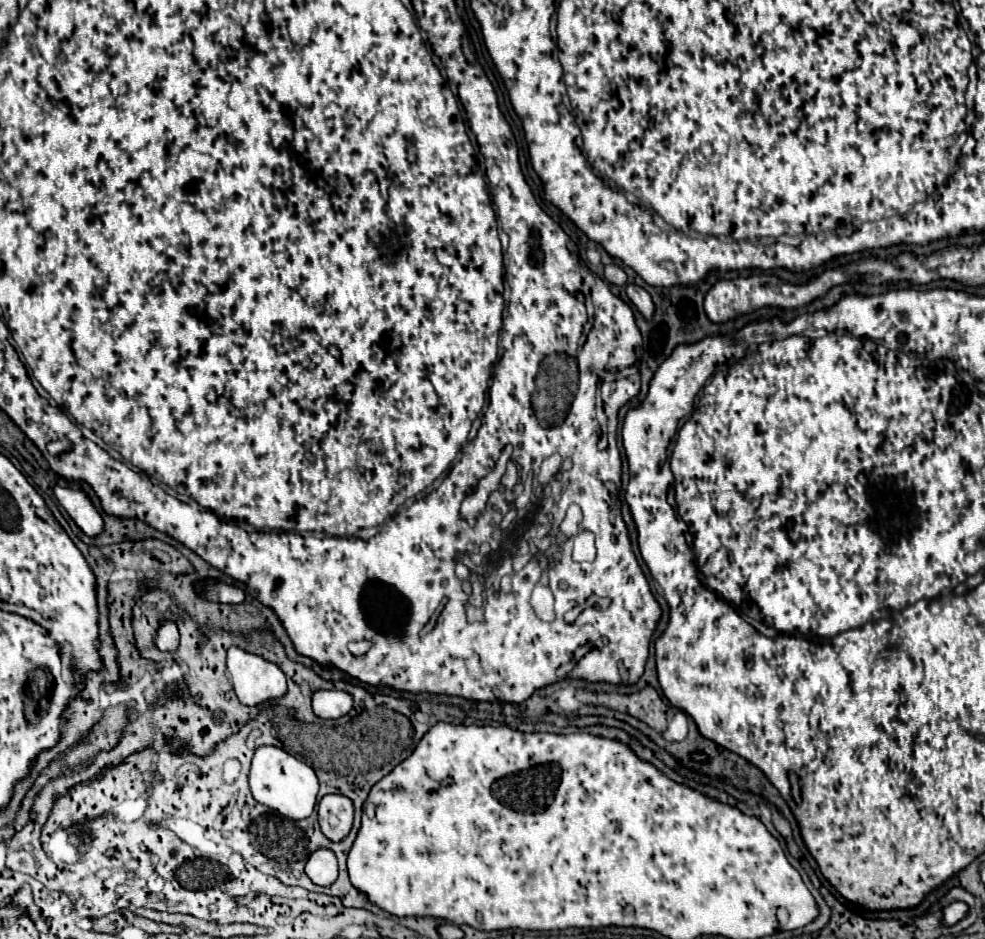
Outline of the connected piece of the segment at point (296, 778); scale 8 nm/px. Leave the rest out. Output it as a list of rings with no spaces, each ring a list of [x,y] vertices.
[[[261,746],[255,750],[249,773],[249,786],[257,802],[277,810],[291,820],[303,820],[311,816],[319,792],[315,770],[307,764],[297,764],[297,758],[275,746]]]

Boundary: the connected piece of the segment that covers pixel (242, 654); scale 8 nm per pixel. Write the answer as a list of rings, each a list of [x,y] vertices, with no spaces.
[[[231,646],[227,651],[226,665],[227,677],[235,688],[235,694],[247,706],[281,698],[287,690],[281,668],[259,654]]]

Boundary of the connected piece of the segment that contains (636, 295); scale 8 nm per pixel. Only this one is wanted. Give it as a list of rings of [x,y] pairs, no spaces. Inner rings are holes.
[[[629,284],[629,286],[627,286],[627,296],[629,296],[629,300],[639,308],[639,312],[641,312],[645,318],[651,318],[653,302],[651,302],[651,296],[647,294],[647,290],[643,290],[641,286]]]

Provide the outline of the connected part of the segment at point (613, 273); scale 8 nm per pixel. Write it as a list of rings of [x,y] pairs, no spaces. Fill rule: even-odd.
[[[617,264],[605,266],[605,278],[607,278],[611,284],[617,284],[617,286],[623,286],[623,284],[627,282],[627,274],[625,274],[623,268],[617,266]]]

